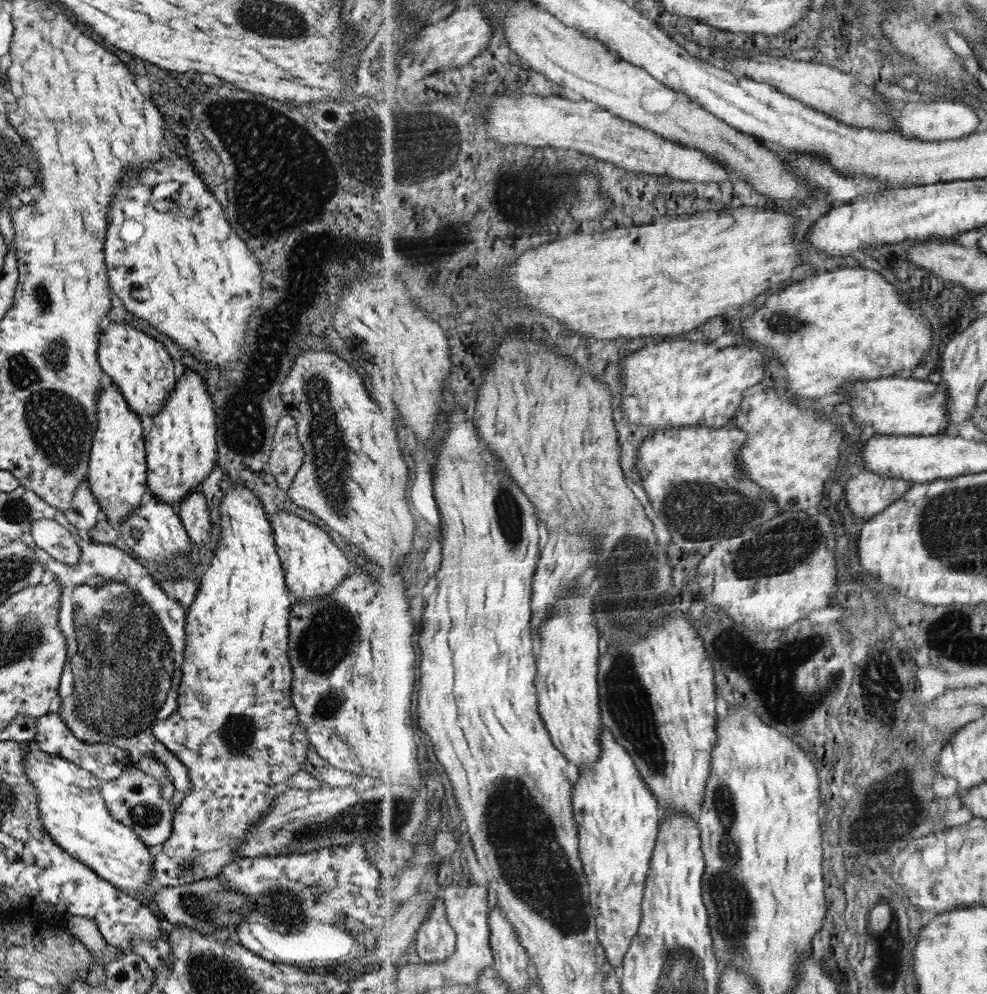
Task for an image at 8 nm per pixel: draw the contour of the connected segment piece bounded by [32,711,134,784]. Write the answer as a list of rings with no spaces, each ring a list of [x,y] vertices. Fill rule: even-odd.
[[[58,711],[45,713],[34,721],[35,734],[32,741],[39,751],[64,758],[69,762],[75,763],[80,769],[88,770],[99,784],[117,778],[124,768],[134,766],[133,762],[126,757],[126,754],[116,745],[111,744],[87,744],[75,738],[69,729],[64,726],[63,721],[59,718]]]

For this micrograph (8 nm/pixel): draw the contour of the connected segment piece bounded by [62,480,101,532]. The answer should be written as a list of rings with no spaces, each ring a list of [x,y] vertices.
[[[86,480],[77,485],[70,500],[70,507],[62,513],[67,523],[71,524],[78,532],[88,531],[95,526],[97,514],[101,513],[101,508],[90,493]]]

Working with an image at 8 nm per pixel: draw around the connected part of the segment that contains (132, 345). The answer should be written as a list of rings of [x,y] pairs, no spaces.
[[[105,322],[98,336],[97,362],[105,378],[118,388],[128,409],[139,419],[154,416],[166,403],[175,385],[171,360],[161,343],[129,323]]]

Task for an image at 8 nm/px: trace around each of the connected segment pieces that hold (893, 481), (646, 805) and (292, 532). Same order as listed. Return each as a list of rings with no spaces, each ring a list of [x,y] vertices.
[[[865,467],[845,483],[844,499],[855,517],[875,517],[903,498],[913,484],[913,480],[882,476]]]
[[[602,725],[602,756],[595,764],[579,768],[579,777],[573,790],[574,817],[580,831],[580,854],[588,881],[590,882],[591,904],[598,923],[598,937],[606,950],[608,961],[617,969],[623,968],[627,951],[635,942],[642,926],[643,901],[646,894],[646,880],[658,842],[663,821],[660,802],[641,778],[634,758],[614,734]]]
[[[275,513],[275,515],[268,517],[268,521],[270,522],[270,528],[273,534],[277,556],[279,562],[281,563],[283,579],[285,579],[285,587],[287,587],[288,594],[293,600],[291,607],[295,602],[306,602],[306,600],[312,600],[312,598],[315,596],[327,596],[328,594],[331,594],[335,591],[335,587],[337,587],[337,585],[339,585],[339,583],[345,579],[345,576],[351,572],[351,565],[349,561],[345,559],[343,552],[341,552],[341,550],[339,550],[337,546],[333,544],[331,538],[329,538],[327,534],[323,532],[323,530],[313,525],[313,523],[309,523],[308,521],[303,520],[303,518],[295,517],[295,515],[289,515],[289,513]]]

